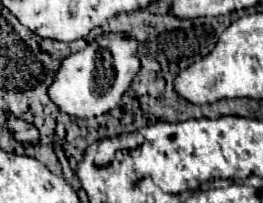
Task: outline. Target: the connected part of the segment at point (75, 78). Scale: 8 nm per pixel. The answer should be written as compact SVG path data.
M105 33L101 41L91 43L83 51L67 57L49 89L49 97L67 115L75 117L97 117L111 111L129 89L135 73L139 71L137 41L125 35Z

